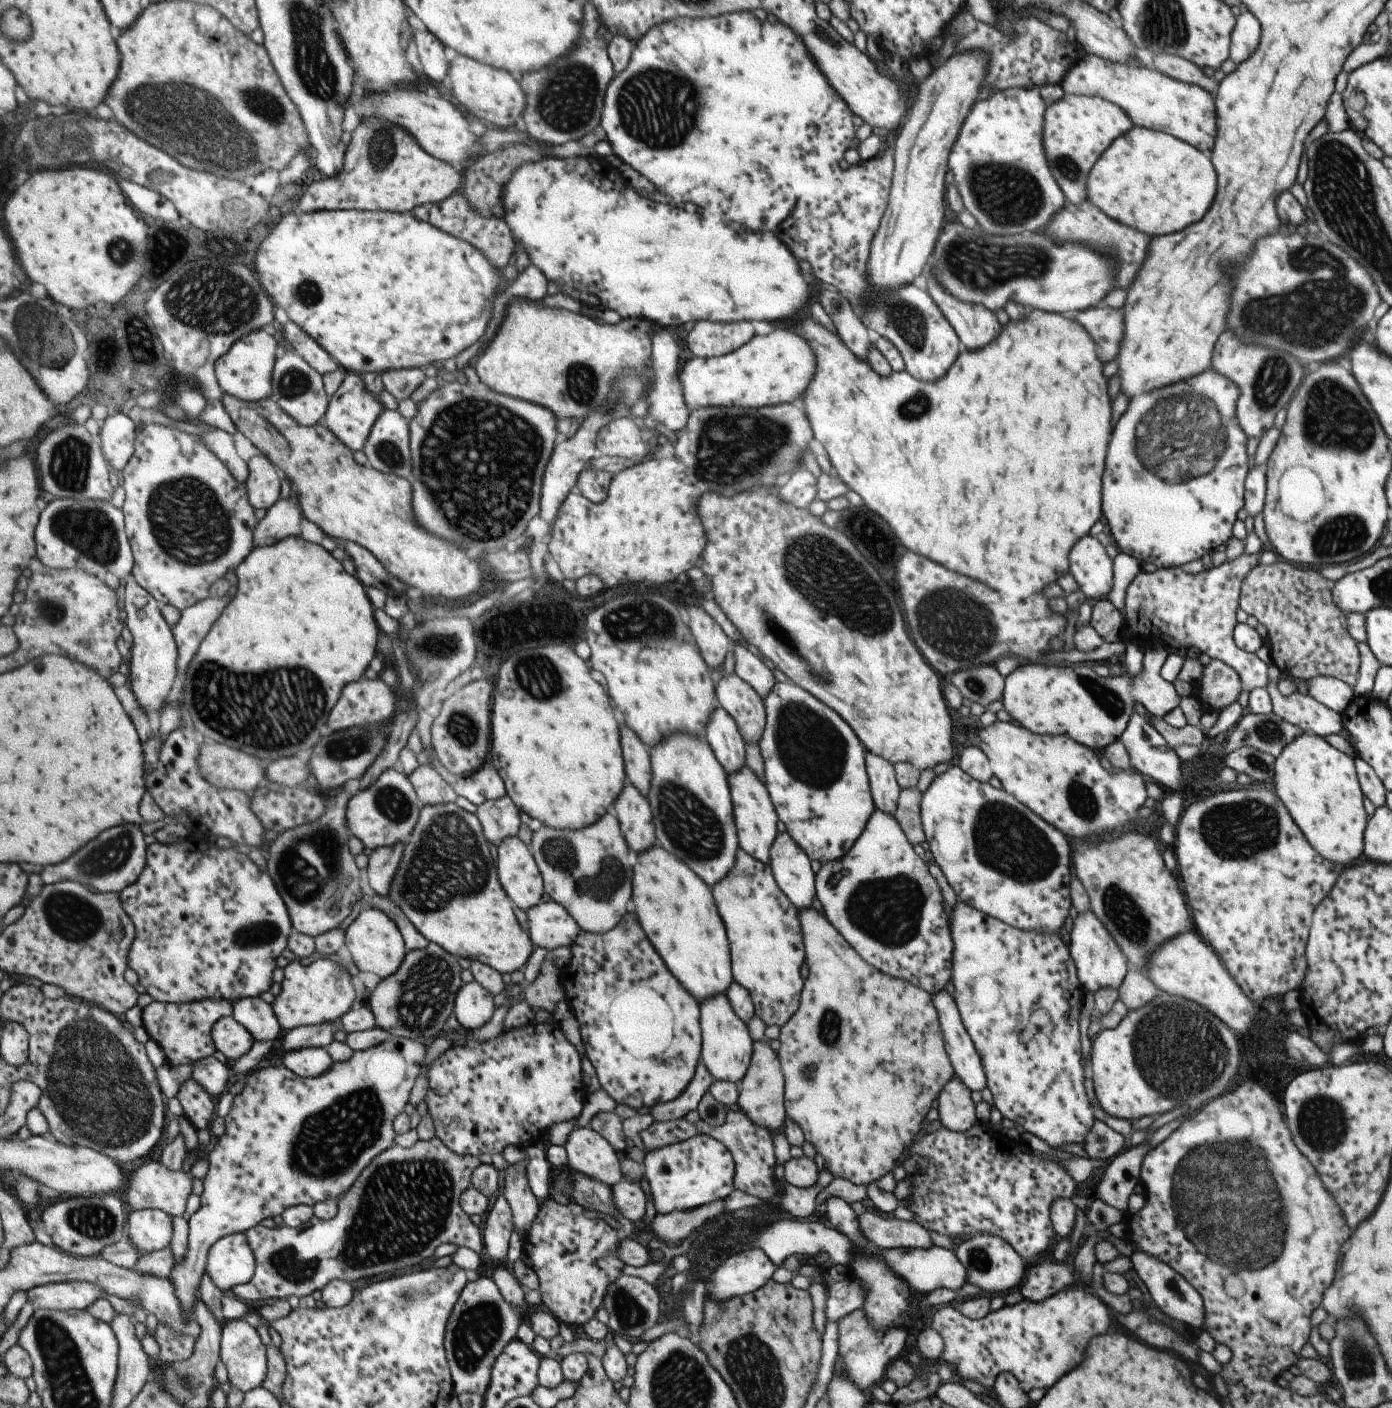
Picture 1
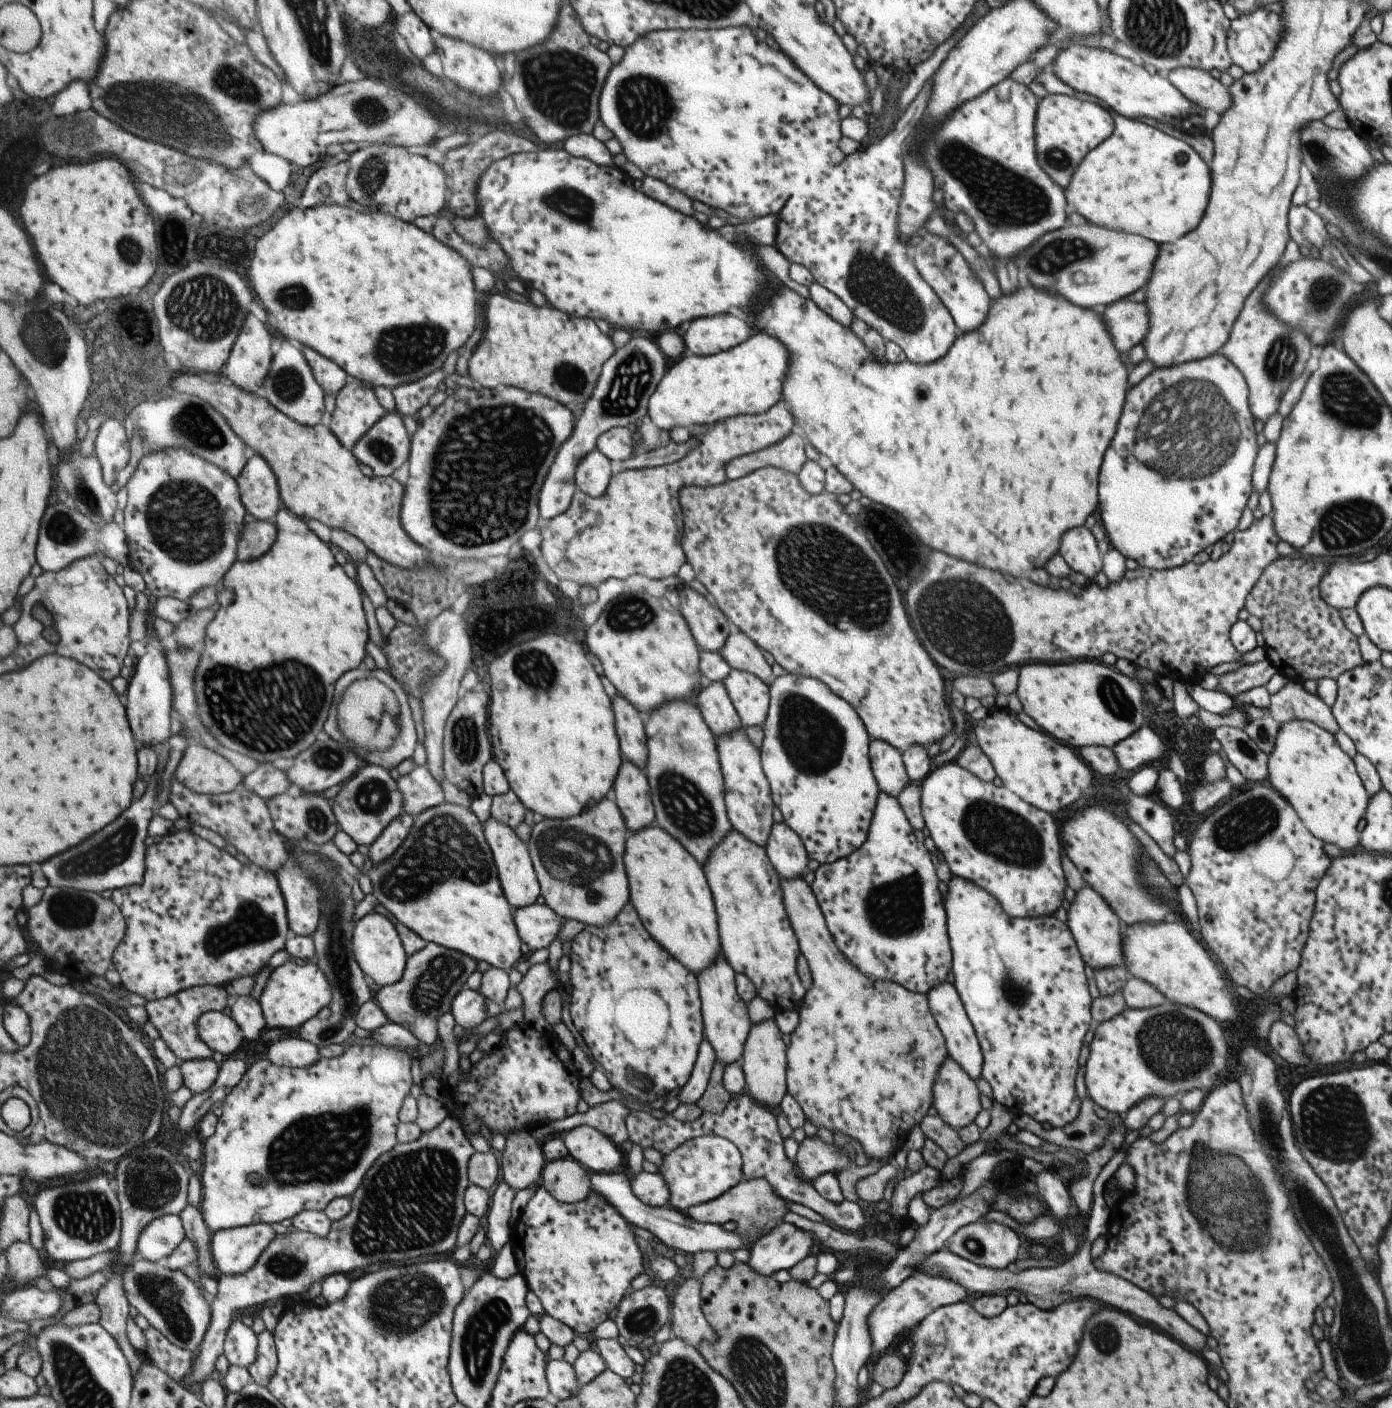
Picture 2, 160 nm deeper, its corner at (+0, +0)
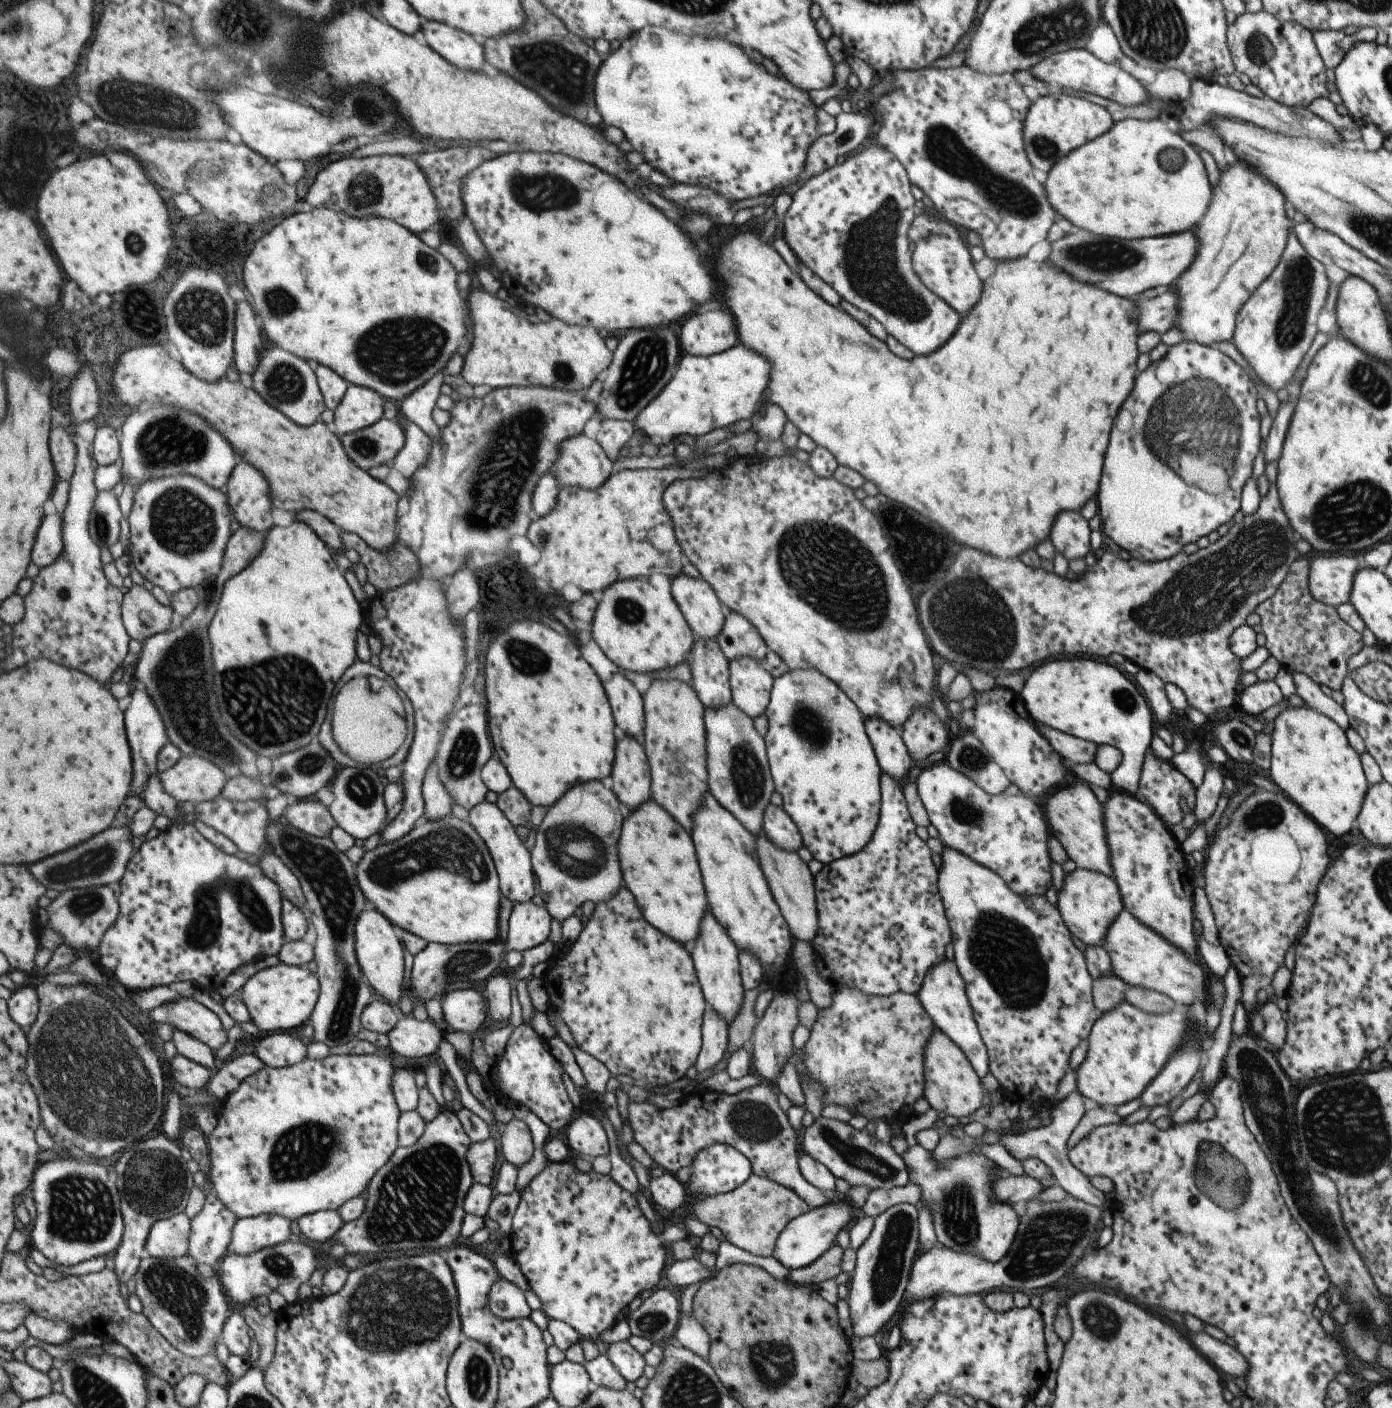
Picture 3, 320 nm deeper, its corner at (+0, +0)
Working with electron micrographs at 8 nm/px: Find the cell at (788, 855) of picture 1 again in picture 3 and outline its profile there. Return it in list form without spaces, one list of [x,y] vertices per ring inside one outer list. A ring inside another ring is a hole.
[[[767,804],[763,812],[762,828],[765,838],[779,850],[797,852],[802,846],[801,836],[791,818],[783,812],[782,806]]]

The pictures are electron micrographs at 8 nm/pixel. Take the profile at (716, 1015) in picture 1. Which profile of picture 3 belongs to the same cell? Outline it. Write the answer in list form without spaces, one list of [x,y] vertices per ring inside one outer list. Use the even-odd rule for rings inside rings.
[[[705,912],[699,920],[699,934],[691,948],[691,954],[695,954],[695,971],[698,974],[698,983],[701,984],[701,990],[706,998],[707,1006],[723,1022],[733,1024],[735,1014],[739,1012],[739,1004],[743,1002],[743,986],[741,986],[738,952],[735,950],[735,944],[731,938],[725,934],[725,930],[715,922],[715,918]]]

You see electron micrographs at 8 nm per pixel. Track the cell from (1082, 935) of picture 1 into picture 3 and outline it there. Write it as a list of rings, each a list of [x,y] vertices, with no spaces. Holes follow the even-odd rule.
[[[1076,867],[1073,872],[1064,875],[1063,885],[1056,893],[1056,910],[1070,935],[1076,937],[1085,946],[1102,946],[1107,926],[1110,926],[1117,918],[1117,914],[1123,910],[1117,886],[1112,878],[1097,874],[1093,870]]]

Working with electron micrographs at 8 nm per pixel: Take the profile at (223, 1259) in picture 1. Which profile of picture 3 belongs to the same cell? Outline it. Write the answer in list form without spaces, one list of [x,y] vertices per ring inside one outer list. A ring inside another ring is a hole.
[[[265,1214],[238,1219],[233,1228],[233,1238],[227,1248],[227,1255],[251,1256],[259,1250],[287,1243],[291,1234],[293,1222],[285,1216]]]

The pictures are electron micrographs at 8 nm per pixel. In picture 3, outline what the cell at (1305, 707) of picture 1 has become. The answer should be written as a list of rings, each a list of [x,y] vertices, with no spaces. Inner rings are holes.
[[[1292,674],[1295,695],[1304,703],[1305,708],[1311,708],[1323,716],[1333,720],[1345,732],[1348,729],[1348,720],[1341,705],[1336,704],[1331,697],[1325,696],[1319,686],[1309,680],[1305,674]]]

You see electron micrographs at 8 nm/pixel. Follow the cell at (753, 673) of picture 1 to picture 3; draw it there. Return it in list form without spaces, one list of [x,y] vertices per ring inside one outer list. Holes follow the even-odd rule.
[[[726,611],[721,632],[715,640],[727,662],[747,656],[763,663],[768,652],[757,630],[735,612]]]

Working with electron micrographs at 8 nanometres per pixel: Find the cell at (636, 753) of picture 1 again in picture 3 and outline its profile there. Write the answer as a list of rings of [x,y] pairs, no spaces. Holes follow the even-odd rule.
[[[613,674],[613,678],[607,682],[607,694],[611,698],[611,706],[615,710],[615,720],[619,722],[620,730],[625,730],[631,736],[646,732],[644,698],[641,698],[637,686],[625,674]]]

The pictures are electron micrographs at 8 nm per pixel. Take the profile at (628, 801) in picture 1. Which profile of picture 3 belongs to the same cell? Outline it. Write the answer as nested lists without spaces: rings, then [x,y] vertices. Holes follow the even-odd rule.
[[[623,736],[623,740],[619,740],[614,773],[608,783],[627,812],[639,810],[643,802],[650,800],[647,754],[637,738]]]

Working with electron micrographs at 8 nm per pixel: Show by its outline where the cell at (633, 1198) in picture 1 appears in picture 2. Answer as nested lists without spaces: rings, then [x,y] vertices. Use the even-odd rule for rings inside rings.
[[[641,1172],[632,1175],[632,1187],[635,1194],[650,1207],[669,1206],[670,1194],[667,1183],[659,1173]]]

